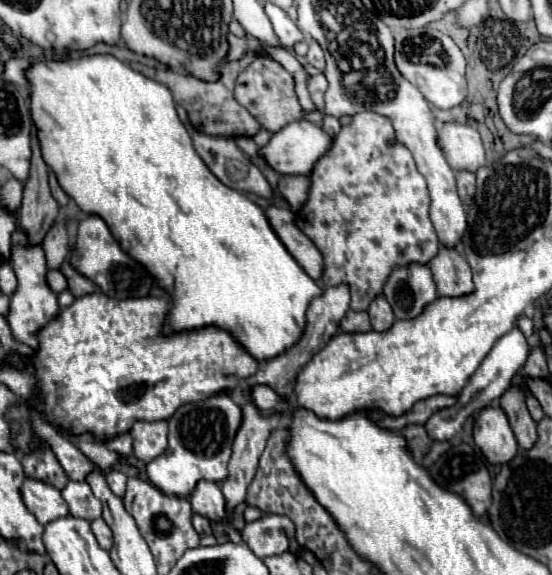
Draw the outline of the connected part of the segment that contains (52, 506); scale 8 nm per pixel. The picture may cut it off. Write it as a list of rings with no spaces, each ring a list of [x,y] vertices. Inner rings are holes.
[[[27,477],[21,487],[21,499],[41,525],[69,513],[61,493],[53,489],[53,485],[45,485],[45,481],[33,481],[31,477]]]

